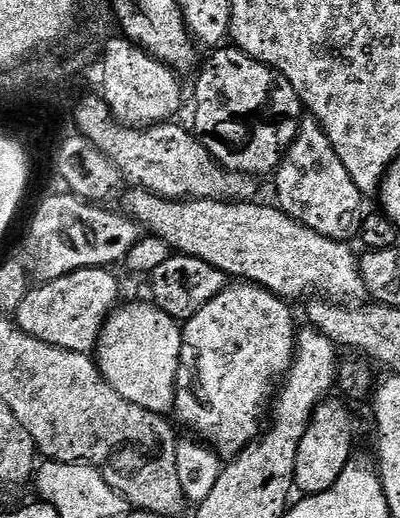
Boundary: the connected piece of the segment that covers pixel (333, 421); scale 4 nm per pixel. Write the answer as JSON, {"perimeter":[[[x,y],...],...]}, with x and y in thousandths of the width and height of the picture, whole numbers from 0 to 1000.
{"perimeter":[[[820,768],[785,792],[773,822],[745,857],[738,946],[758,958],[820,948],[883,882],[883,811],[875,795],[835,768]]]}

